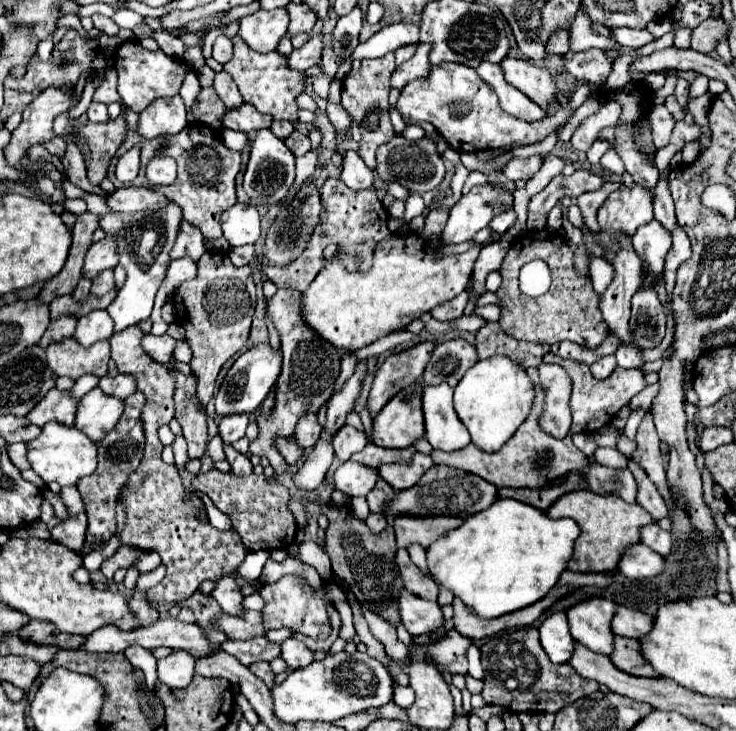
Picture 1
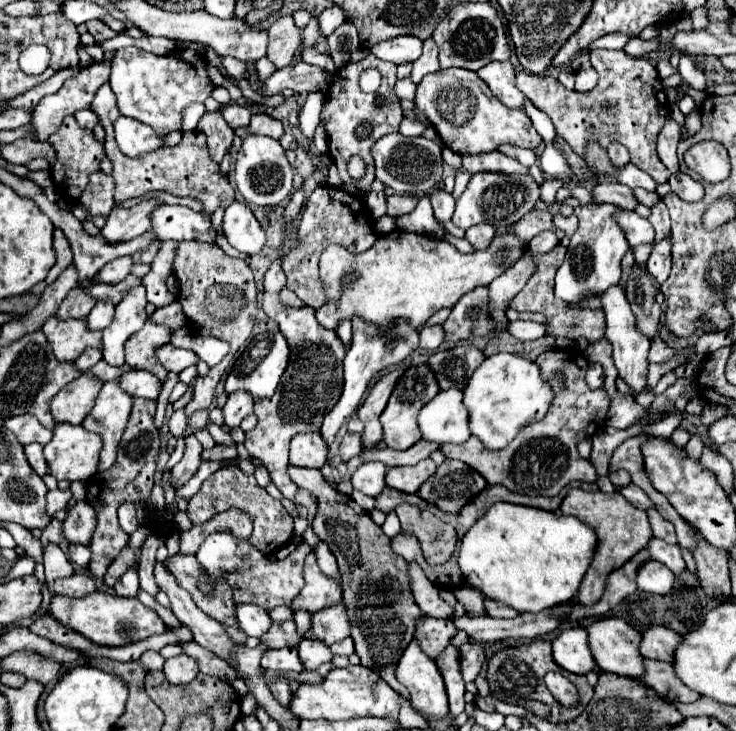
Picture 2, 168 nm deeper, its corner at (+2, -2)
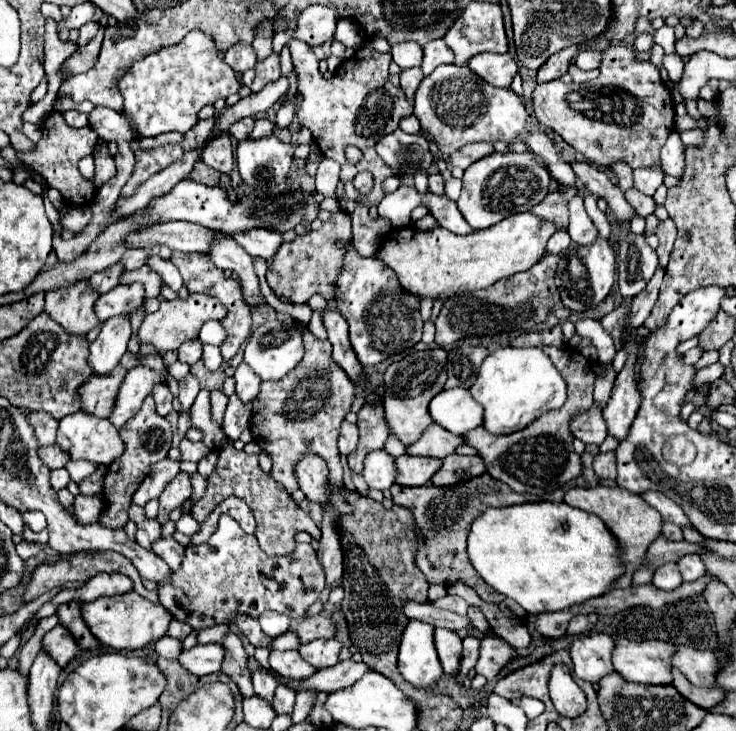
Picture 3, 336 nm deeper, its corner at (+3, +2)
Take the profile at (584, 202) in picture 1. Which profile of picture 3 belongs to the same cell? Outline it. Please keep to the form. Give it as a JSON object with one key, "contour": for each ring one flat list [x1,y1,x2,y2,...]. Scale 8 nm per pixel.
{"contour":[[629,188,629,190,625,192,625,198,627,198,629,204,637,210,637,214,641,214,643,218,645,218,647,214,653,214,653,210,655,210,653,198,651,198,651,196,645,196,645,194,641,194,641,192,637,192,635,188]]}

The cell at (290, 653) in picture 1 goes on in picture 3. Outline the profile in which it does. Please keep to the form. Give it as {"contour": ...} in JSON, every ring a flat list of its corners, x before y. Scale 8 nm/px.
{"contour":[[313,640,309,644,301,644,299,646,299,654,301,658,305,658,305,662,309,662,315,668,327,668,337,664,337,656,339,656,341,644,337,640]]}

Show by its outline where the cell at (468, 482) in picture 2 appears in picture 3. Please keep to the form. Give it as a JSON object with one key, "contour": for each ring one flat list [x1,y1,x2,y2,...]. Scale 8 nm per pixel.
{"contour":[[449,454,443,458,441,470,433,474,433,486,455,486,457,482,465,482,469,478,477,478,485,472,485,464,477,456,457,456]]}

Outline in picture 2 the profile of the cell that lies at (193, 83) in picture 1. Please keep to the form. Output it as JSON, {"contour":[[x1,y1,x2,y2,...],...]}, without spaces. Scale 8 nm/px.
{"contour":[[190,104,186,110,184,110,184,128,182,130,194,130,198,120,202,118,204,114,204,104]]}

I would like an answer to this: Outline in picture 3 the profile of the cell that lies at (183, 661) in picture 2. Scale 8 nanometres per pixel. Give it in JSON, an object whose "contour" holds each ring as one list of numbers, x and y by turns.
{"contour":[[197,644,191,650,183,650,177,658,185,670,195,676,205,676,221,670,223,646,221,644]]}

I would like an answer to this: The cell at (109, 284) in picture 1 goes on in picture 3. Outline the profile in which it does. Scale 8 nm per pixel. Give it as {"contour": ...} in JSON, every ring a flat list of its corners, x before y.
{"contour":[[127,250,123,254,123,258,119,260,119,264,125,266,125,270,137,270,145,264,147,258,149,258,149,254,145,250]]}

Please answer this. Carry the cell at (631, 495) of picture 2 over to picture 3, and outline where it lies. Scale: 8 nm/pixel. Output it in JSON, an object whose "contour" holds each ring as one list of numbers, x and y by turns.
{"contour":[[645,492,645,494,641,494,641,498,649,504,649,506,653,506,661,516,663,516,663,520,667,520,667,522,673,522,673,524,677,524,677,526,691,526,689,524,689,520,687,520,687,516,683,514,683,510,673,502,673,500,669,500,665,494,661,494,661,492]]}

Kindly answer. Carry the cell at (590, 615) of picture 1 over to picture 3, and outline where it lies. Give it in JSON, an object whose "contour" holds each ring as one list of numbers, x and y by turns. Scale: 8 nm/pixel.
{"contour":[[619,634,611,636,615,642,611,662,615,672,625,680,643,684,671,684,671,654,673,646,663,640,627,640]]}

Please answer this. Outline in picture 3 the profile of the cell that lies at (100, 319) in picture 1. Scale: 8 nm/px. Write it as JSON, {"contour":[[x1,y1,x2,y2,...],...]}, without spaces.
{"contour":[[129,284,129,286,115,286,107,294,101,294,95,302,95,314,101,322,105,322,111,316,123,314,127,310,135,310,143,302,143,286,141,284]]}

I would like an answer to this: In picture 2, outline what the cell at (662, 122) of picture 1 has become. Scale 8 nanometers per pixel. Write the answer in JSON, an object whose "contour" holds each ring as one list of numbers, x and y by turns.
{"contour":[[668,118,666,126,658,136,658,156,662,164,674,174,678,172,678,158,676,158,678,142,680,142,680,126,672,118]]}

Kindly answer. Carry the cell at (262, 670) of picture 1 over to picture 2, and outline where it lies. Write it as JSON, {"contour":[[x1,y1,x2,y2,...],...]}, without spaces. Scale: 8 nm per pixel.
{"contour":[[276,682,274,686,270,686,270,692,272,692,272,696,274,696,278,702,282,702,282,706,288,706,288,704,290,704,292,690,290,690,290,686,288,686,286,682]]}

